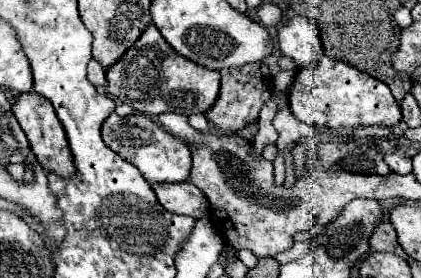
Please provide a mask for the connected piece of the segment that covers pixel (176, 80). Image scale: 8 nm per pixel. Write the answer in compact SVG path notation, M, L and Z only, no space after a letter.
M153 23L141 33L135 45L131 45L115 65L111 65L111 69L105 69L105 73L107 91L121 103L135 107L139 113L149 117L157 117L167 111L185 117L205 113L211 107L211 101L219 95L219 73L203 69L191 59L175 53Z

